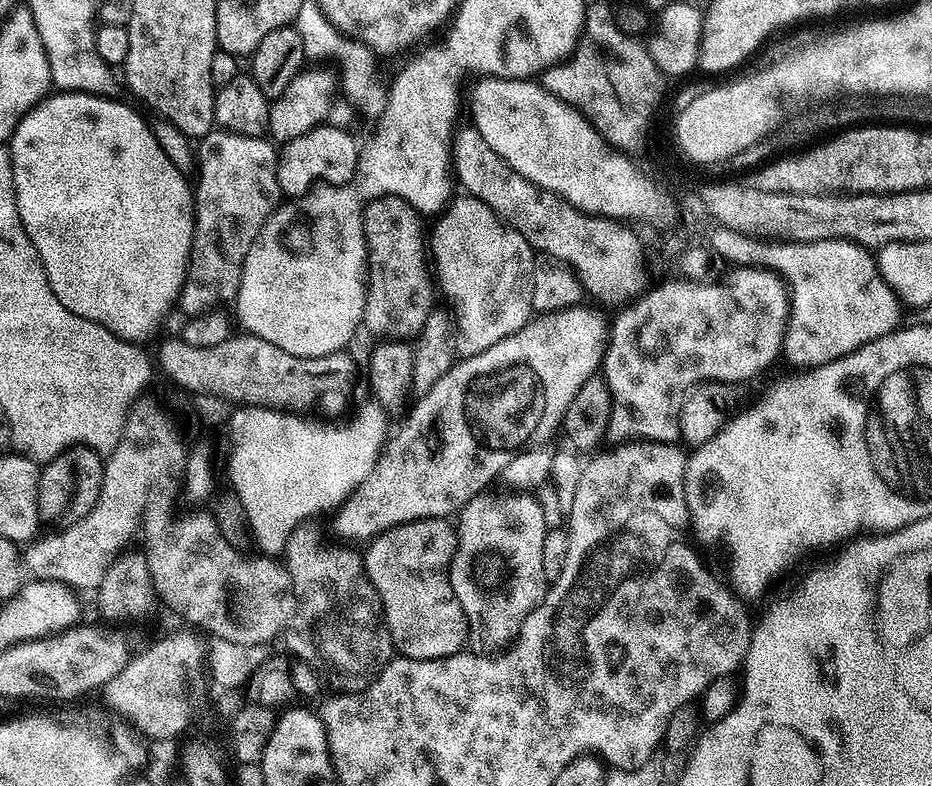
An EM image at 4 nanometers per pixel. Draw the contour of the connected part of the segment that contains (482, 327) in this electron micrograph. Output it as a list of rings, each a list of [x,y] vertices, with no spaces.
[[[460,194],[435,217],[436,225],[430,228],[430,264],[438,292],[452,303],[454,314],[454,348],[461,357],[482,354],[504,338],[510,338],[533,319],[532,275],[538,263],[534,250],[514,229],[509,228],[495,212],[480,200]]]

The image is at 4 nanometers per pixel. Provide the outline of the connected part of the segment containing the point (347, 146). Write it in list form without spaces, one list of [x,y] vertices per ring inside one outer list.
[[[321,126],[302,134],[302,138],[287,141],[279,149],[276,169],[280,191],[285,197],[299,198],[317,186],[348,184],[357,175],[358,140],[340,128]]]

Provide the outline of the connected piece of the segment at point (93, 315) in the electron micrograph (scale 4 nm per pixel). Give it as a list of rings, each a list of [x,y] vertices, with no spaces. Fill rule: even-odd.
[[[57,91],[31,108],[18,122],[12,132],[10,141],[10,159],[14,174],[14,190],[18,202],[18,214],[22,218],[22,226],[34,242],[34,250],[42,258],[42,266],[46,270],[46,278],[50,282],[50,290],[54,290],[54,298],[66,306],[74,314],[82,318],[90,318],[90,322],[98,322],[113,332],[119,340],[144,342],[144,339],[164,320],[164,315],[179,301],[180,291],[186,278],[188,259],[192,249],[194,234],[194,192],[186,181],[185,173],[178,171],[174,162],[162,154],[162,146],[158,146],[158,138],[153,125],[147,124],[134,109],[120,100],[107,100],[104,94],[91,92]]]

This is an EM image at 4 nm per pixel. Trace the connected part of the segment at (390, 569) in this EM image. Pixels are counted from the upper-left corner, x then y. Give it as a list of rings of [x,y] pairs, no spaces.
[[[435,516],[399,524],[383,532],[381,536],[373,536],[365,548],[368,549],[363,549],[362,552],[364,573],[380,596],[380,607],[384,622],[388,625],[393,649],[411,660],[446,658],[465,651],[469,643],[468,619],[448,581],[447,573],[452,564],[452,555],[456,552],[456,529],[453,521]]]

